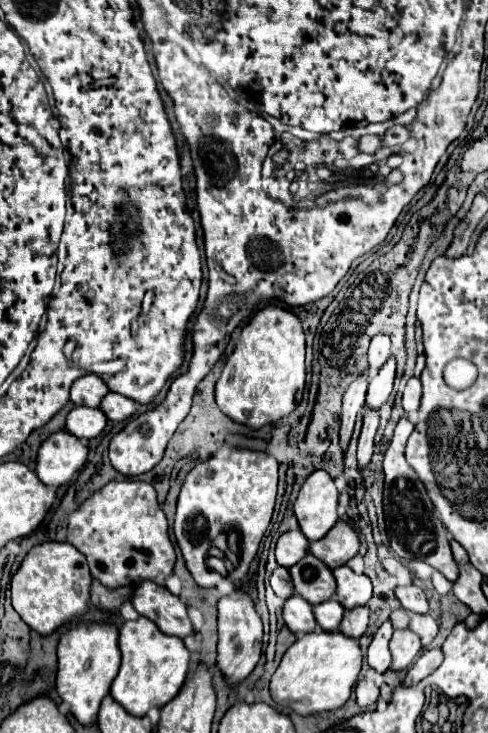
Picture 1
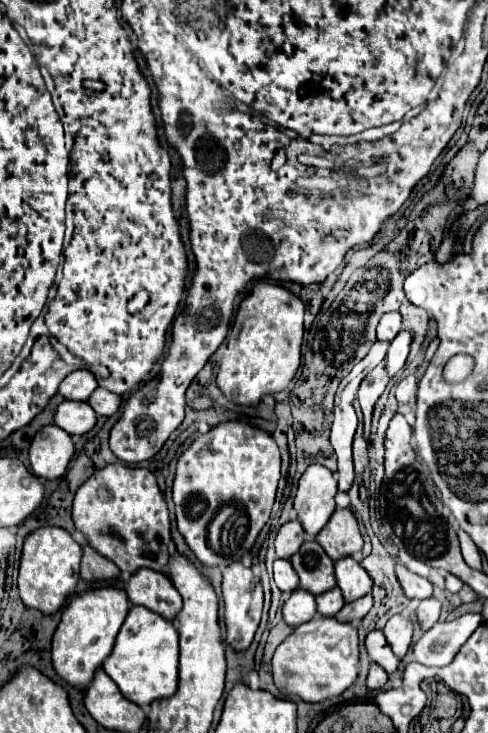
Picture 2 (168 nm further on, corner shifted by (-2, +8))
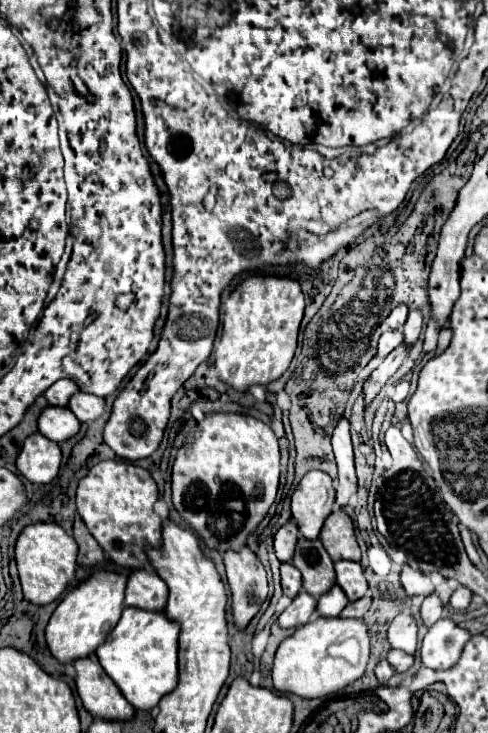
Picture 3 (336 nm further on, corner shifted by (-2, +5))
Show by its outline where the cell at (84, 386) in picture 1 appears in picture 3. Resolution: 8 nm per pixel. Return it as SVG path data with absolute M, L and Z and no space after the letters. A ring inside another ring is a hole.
M62 378L62 380L54 382L54 384L44 392L44 398L48 400L50 406L66 406L68 400L70 400L70 396L72 396L74 392L78 392L76 382L68 380L68 378Z

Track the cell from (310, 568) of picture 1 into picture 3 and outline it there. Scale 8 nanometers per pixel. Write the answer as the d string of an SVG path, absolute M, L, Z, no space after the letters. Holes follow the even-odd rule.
M300 536L292 564L302 574L304 590L314 598L328 592L336 582L334 562L330 560L320 540L306 540L304 536Z

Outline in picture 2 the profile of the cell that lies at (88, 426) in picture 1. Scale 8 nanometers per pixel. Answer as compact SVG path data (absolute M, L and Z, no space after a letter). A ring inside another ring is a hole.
M64 401L58 405L54 423L70 435L88 433L98 421L98 415L88 407L86 401Z

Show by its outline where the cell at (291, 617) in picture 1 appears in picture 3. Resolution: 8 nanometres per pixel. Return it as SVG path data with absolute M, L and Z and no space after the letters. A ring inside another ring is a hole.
M300 592L292 604L280 614L278 624L282 628L296 628L302 626L310 620L310 614L316 610L316 598L310 596L308 592Z

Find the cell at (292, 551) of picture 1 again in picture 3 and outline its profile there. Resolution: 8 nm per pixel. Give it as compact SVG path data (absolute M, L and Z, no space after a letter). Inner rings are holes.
M290 520L274 534L274 550L280 562L290 562L298 540L298 526Z

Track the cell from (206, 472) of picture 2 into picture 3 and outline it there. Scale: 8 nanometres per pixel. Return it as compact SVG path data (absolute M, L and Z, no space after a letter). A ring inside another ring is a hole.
M210 412L186 436L172 466L172 502L206 546L238 550L268 514L280 478L278 438L268 424L234 412Z

